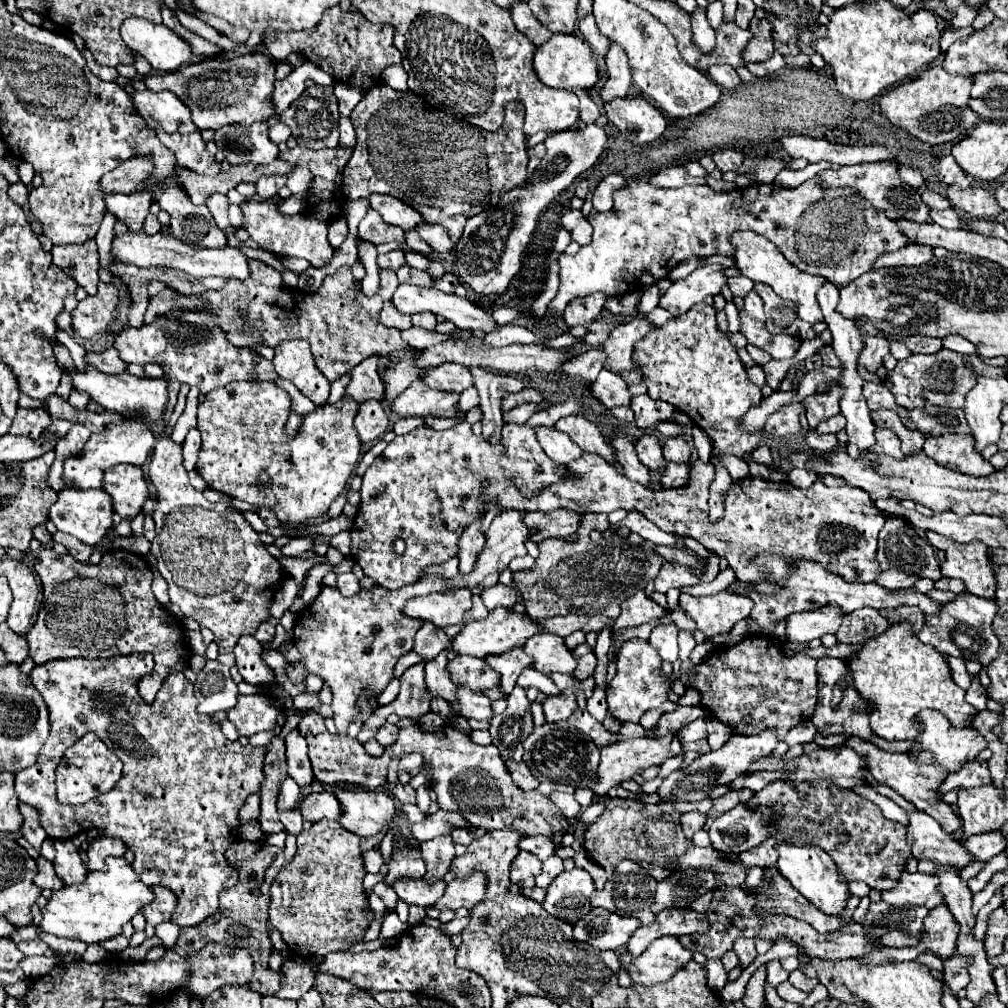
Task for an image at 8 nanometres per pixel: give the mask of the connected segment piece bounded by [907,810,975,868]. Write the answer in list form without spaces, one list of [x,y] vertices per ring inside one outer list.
[[[915,810],[909,814],[909,822],[907,830],[911,834],[915,860],[931,860],[955,868],[965,868],[975,862],[975,858],[957,840],[953,840],[953,836],[943,832],[931,816]]]

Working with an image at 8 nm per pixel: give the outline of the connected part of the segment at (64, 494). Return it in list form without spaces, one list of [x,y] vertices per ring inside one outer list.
[[[65,488],[59,492],[57,502],[49,510],[49,520],[57,526],[57,530],[79,538],[85,544],[97,544],[107,530],[111,528],[111,498],[103,494],[103,490],[79,490],[79,488]]]

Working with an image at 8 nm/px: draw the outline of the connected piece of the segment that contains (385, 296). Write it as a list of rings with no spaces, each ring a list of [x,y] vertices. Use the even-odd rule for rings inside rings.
[[[249,262],[249,276],[245,280],[227,280],[221,290],[209,290],[201,298],[209,302],[209,306],[193,304],[189,296],[165,288],[157,296],[149,298],[149,306],[144,314],[144,323],[150,324],[157,316],[167,316],[175,310],[205,310],[217,318],[217,326],[229,336],[227,340],[237,348],[255,350],[257,346],[277,348],[283,340],[299,338],[309,342],[317,368],[329,382],[339,380],[349,374],[357,364],[361,364],[369,356],[391,356],[397,350],[417,352],[409,346],[397,328],[387,328],[379,320],[379,312],[385,300],[391,300],[393,292],[399,286],[397,274],[393,270],[379,270],[379,290],[375,296],[365,296],[357,290],[357,278],[351,274],[351,266],[339,268],[335,274],[325,276],[321,286],[307,294],[299,290],[281,290],[281,270],[261,262]],[[265,298],[289,298],[281,304],[265,304]]]

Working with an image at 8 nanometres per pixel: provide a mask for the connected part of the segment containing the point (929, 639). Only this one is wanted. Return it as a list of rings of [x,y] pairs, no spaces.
[[[959,594],[951,602],[945,602],[935,616],[925,616],[925,626],[917,634],[917,638],[925,644],[933,644],[941,654],[949,654],[965,660],[977,660],[983,666],[987,666],[991,660],[995,660],[999,648],[999,640],[991,630],[995,610],[997,604],[993,604],[993,600],[985,600],[971,594]]]

